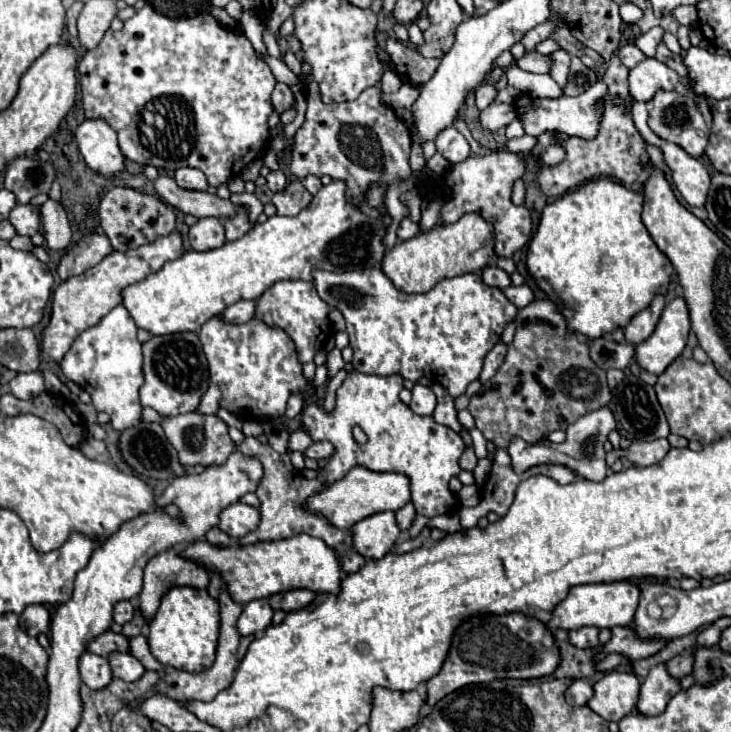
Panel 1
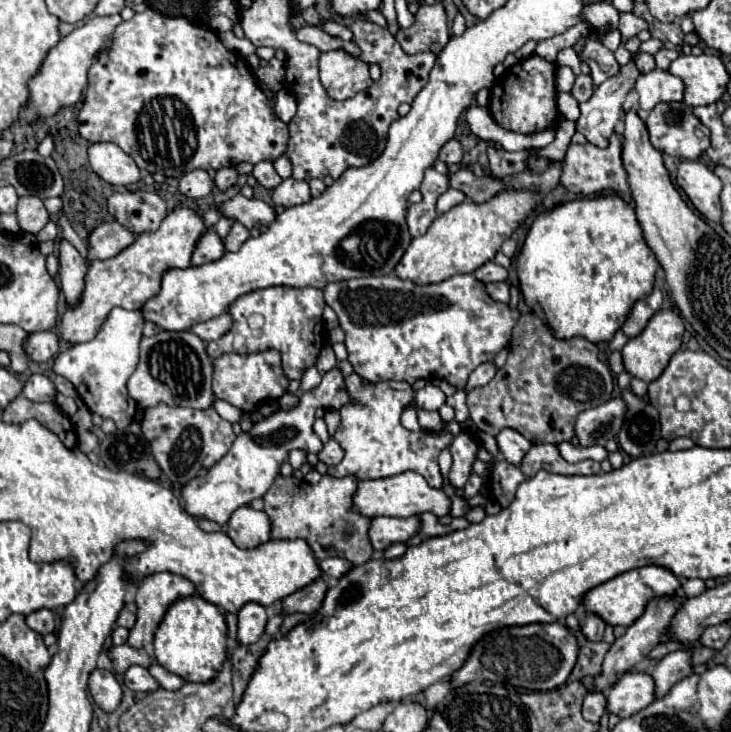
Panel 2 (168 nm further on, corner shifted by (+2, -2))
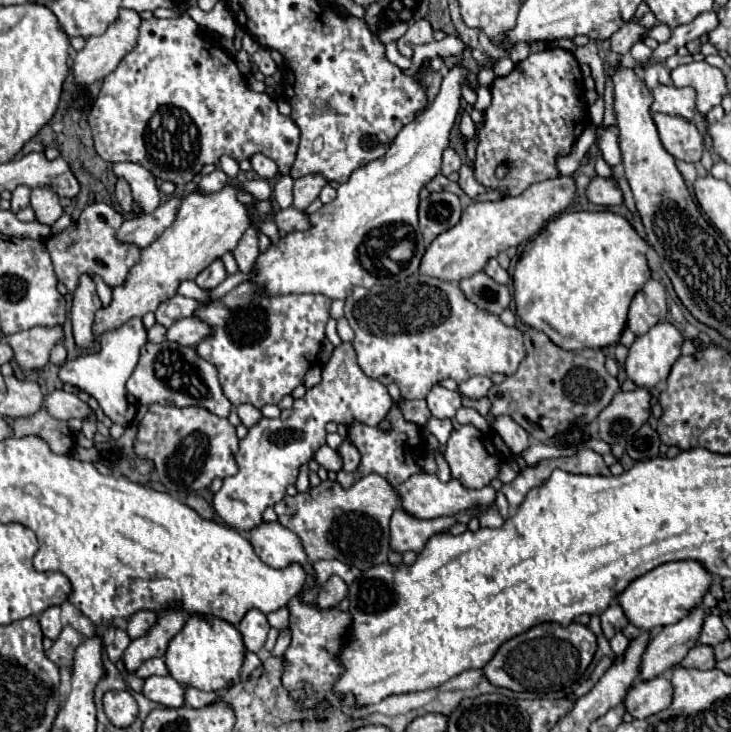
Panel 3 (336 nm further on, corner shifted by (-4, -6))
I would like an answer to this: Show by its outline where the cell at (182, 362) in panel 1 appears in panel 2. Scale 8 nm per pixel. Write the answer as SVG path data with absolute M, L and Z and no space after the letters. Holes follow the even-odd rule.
M161 330L155 336L141 340L139 364L127 382L127 390L129 390L129 396L143 410L159 406L159 404L203 410L213 404L211 376L213 376L211 358L201 338L197 338L193 332Z

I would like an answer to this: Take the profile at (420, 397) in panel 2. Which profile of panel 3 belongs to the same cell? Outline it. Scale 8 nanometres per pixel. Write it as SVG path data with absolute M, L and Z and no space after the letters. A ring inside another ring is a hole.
M437 384L427 394L427 404L435 418L453 418L455 412L461 408L461 394Z

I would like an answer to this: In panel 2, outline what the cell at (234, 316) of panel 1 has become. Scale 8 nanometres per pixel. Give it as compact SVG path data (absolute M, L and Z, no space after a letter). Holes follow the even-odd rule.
M225 312L217 318L211 318L207 322L201 322L201 324L195 324L191 328L191 332L195 332L203 342L211 342L211 340L219 340L221 336L225 336L231 328L233 320L231 320L231 314Z

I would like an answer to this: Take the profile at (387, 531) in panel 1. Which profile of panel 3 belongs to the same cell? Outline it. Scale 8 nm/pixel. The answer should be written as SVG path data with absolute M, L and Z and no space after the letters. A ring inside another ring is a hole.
M397 508L391 516L391 550L399 554L411 550L419 554L431 536L447 532L455 522L455 518L419 520L403 508Z

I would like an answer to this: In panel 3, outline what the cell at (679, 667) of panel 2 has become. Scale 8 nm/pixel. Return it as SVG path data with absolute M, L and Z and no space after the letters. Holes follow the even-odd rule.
M697 644L689 650L689 654L683 658L681 666L687 668L699 668L699 670L709 670L715 666L715 654L713 654L713 646L705 646L705 644Z

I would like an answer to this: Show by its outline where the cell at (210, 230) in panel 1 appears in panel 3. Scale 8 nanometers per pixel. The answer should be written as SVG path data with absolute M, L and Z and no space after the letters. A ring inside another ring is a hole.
M215 260L207 270L203 270L197 278L195 278L195 284L201 288L201 290L213 290L217 288L223 280L225 280L227 272L223 268L223 262L221 260Z

